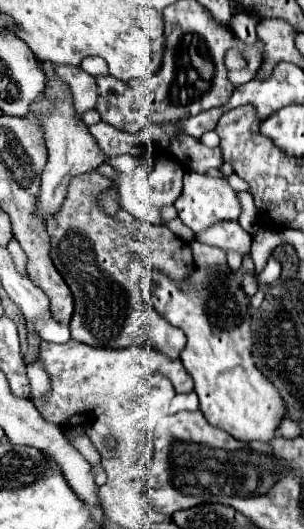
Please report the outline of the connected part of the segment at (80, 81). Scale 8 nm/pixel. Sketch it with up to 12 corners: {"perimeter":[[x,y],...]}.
{"perimeter":[[55,65],[57,77],[69,83],[75,111],[81,117],[95,109],[95,77],[81,67]]}

